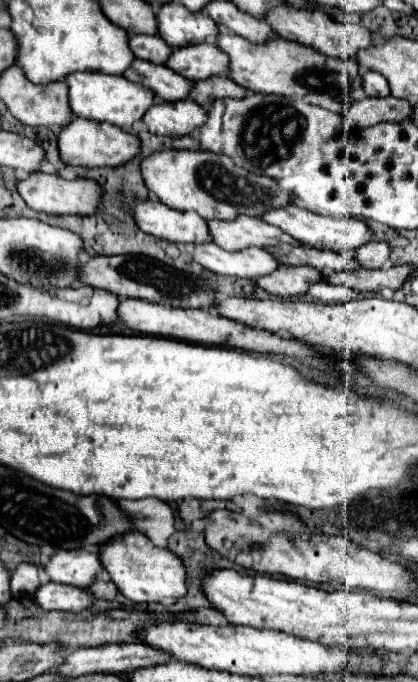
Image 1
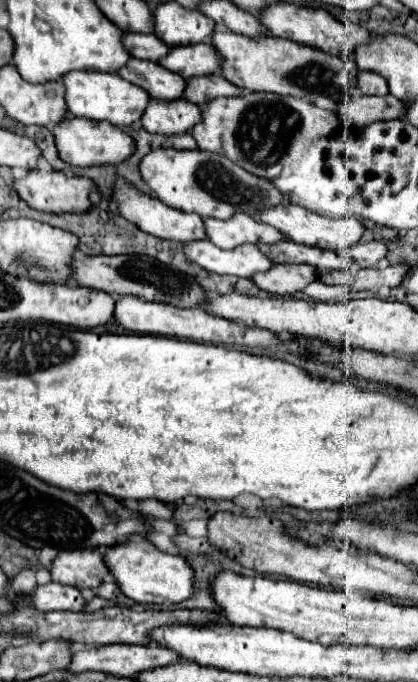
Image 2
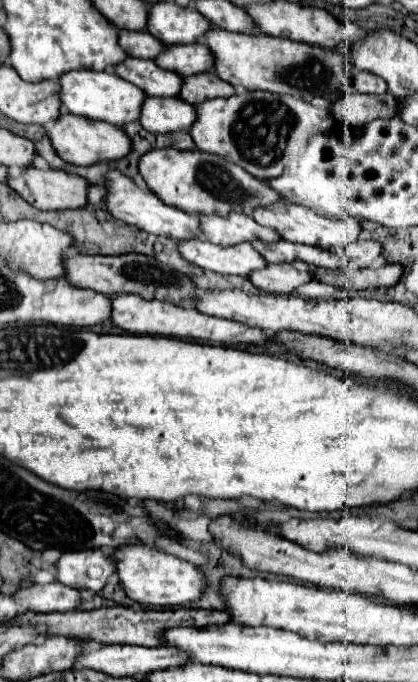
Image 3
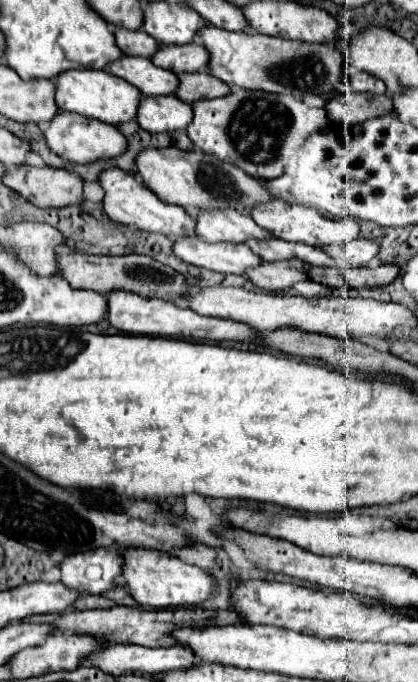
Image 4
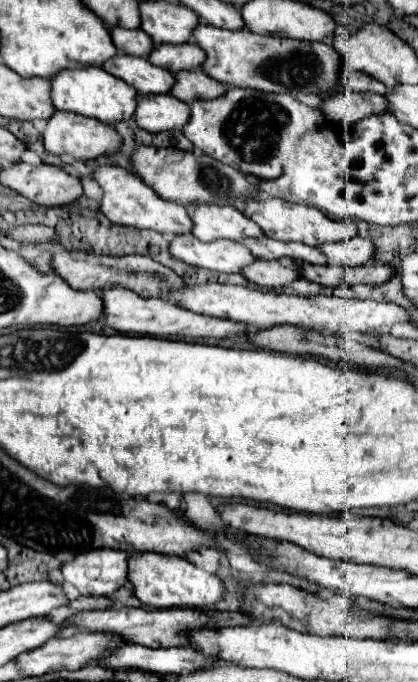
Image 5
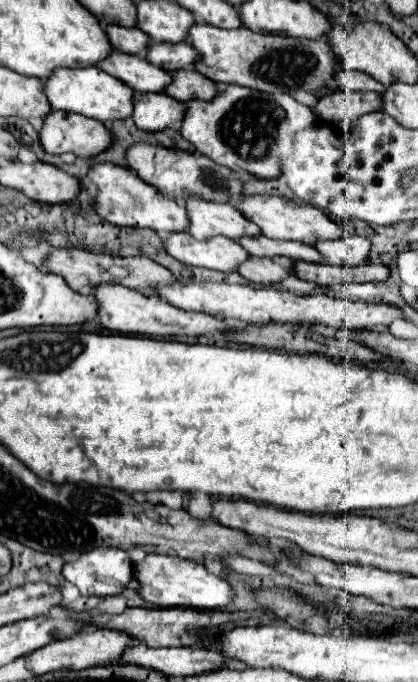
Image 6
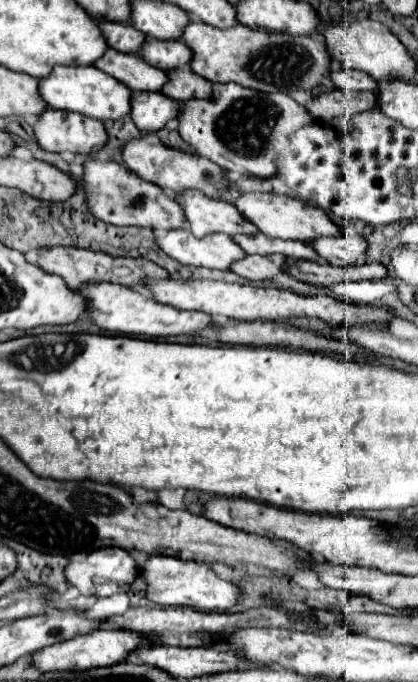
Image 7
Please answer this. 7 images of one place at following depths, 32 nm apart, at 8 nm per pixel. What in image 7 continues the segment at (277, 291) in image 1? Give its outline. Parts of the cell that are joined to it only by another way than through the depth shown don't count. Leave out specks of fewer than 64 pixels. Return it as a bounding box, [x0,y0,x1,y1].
[232,254,286,282]

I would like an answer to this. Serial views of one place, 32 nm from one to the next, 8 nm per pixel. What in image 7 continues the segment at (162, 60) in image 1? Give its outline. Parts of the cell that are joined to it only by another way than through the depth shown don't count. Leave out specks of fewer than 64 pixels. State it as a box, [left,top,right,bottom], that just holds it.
[100,22,146,54]

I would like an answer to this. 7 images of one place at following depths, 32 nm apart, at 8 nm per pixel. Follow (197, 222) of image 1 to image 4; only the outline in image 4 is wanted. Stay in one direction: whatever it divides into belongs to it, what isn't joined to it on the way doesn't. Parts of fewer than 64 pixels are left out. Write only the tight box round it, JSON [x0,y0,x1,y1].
[100,168,196,238]

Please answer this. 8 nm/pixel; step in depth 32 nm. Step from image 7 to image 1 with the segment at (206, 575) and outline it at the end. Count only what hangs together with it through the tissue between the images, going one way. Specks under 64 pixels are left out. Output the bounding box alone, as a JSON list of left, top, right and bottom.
[100,532,186,602]

